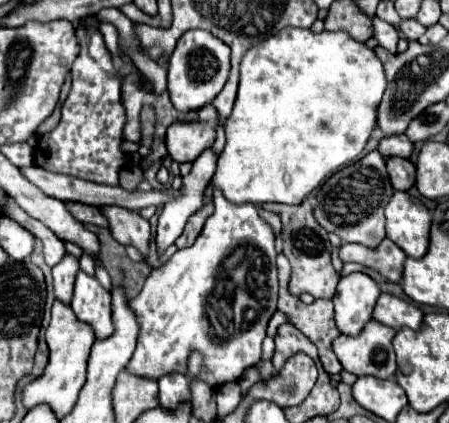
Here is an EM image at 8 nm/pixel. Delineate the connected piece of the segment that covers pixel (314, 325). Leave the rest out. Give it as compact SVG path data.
M283 253L277 255L277 269L279 269L279 303L277 303L277 309L283 311L283 313L287 313L287 315L291 317L291 323L293 323L297 329L301 329L301 333L307 335L307 337L315 343L315 347L319 349L319 359L321 359L325 371L327 371L327 373L339 373L343 367L341 367L339 359L337 359L335 353L333 353L333 347L331 347L333 339L341 335L339 329L337 329L337 325L335 325L335 319L333 319L333 301L331 301L331 299L315 299L311 305L301 303L299 299L295 299L293 295L289 295L289 291L287 291L291 267L289 267L289 261Z

